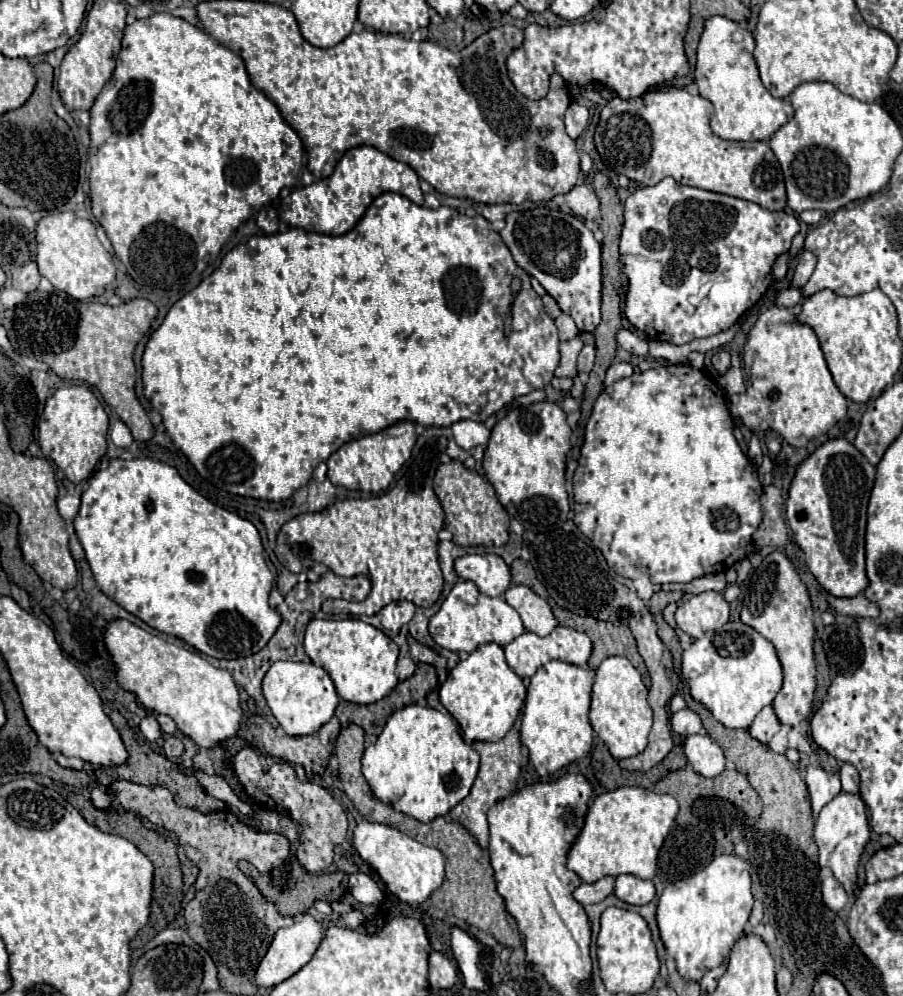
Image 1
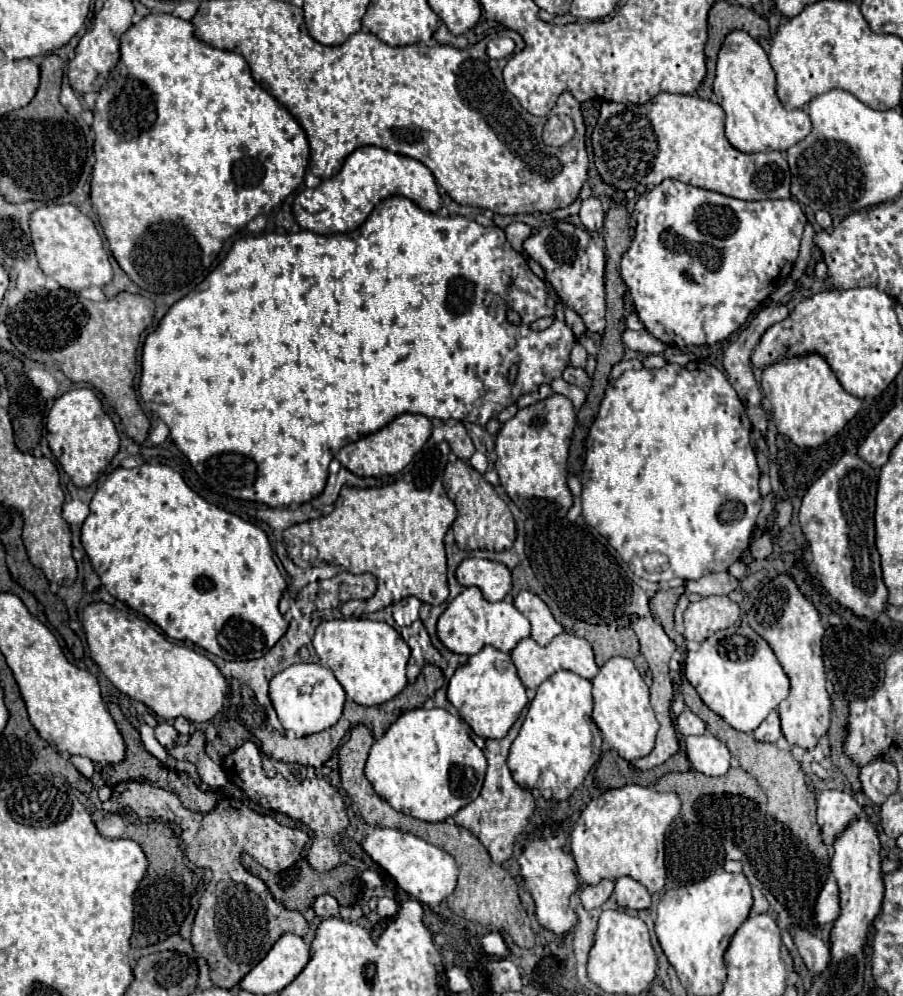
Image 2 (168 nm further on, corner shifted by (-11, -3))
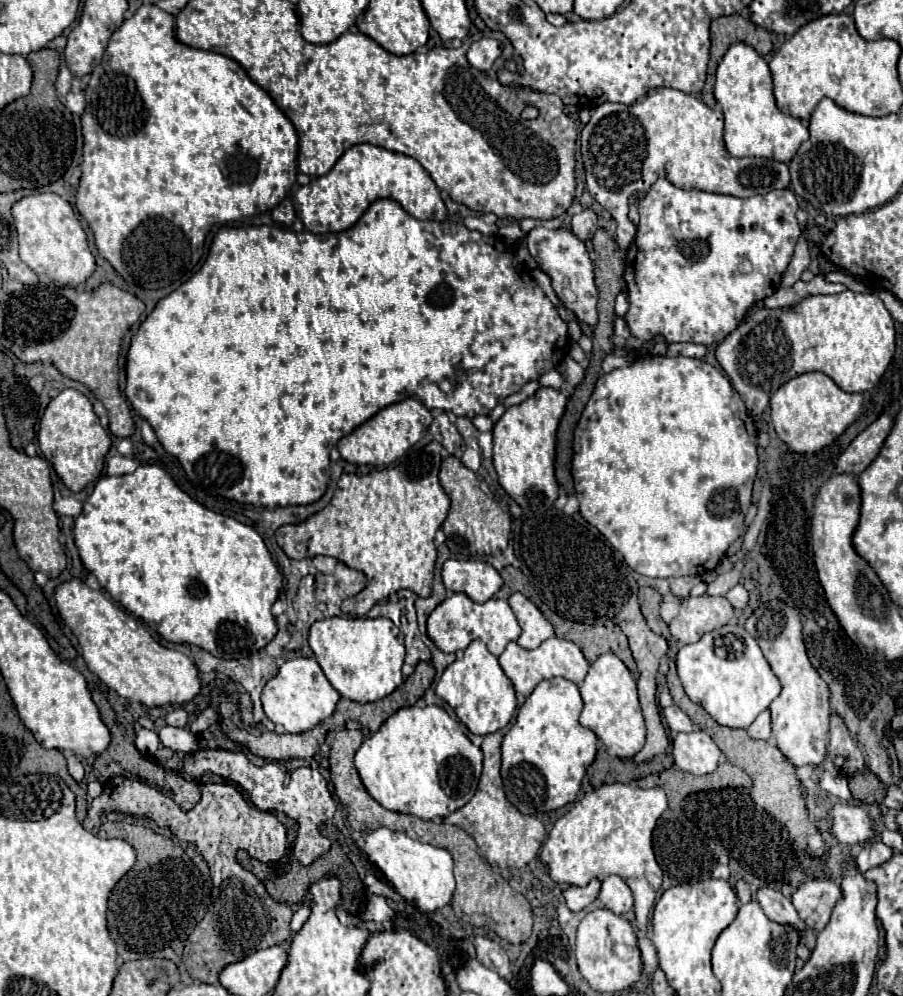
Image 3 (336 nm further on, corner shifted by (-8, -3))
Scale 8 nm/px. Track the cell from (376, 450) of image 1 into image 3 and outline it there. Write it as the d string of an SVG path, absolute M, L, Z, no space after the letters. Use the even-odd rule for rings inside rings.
M404 399L398 403L392 403L384 409L380 409L376 415L372 415L368 421L364 421L360 427L356 427L350 435L344 435L338 441L338 451L342 459L348 463L358 465L390 465L398 457L406 453L430 427L432 415L430 409L418 401L418 399Z

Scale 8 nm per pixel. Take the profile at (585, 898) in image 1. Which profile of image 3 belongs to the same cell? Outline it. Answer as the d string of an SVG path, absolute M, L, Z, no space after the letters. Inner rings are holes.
M592 879L584 887L566 887L564 889L564 899L570 911L582 911L586 905L590 905L600 893L600 881Z

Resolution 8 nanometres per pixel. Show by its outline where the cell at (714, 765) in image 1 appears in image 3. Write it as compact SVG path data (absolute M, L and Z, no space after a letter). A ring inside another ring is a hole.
M704 731L678 733L672 739L672 755L676 767L692 775L706 775L718 767L720 749L714 739Z

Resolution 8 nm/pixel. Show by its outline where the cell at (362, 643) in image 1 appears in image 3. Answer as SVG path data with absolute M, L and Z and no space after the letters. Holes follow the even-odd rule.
M330 617L330 619L322 619L316 621L310 631L308 631L308 643L314 651L314 657L318 661L318 665L322 667L326 679L332 683L332 687L342 695L348 697L352 701L358 703L370 703L370 701L378 701L386 695L390 695L402 681L402 663L404 663L404 635L400 633L400 629L386 617Z

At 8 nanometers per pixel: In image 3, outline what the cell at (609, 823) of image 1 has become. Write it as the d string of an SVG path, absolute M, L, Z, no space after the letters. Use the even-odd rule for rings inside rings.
M612 783L586 793L566 815L562 815L542 845L540 861L548 867L552 881L568 885L586 885L590 879L620 875L634 893L634 915L638 949L642 955L642 973L652 975L658 969L658 957L648 939L648 913L662 885L662 869L652 851L652 831L658 817L666 811L666 793L660 787L642 789L638 785Z

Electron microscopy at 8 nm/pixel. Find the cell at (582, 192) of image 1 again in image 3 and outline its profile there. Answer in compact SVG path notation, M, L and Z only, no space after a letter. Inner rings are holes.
M584 209L582 213L572 217L572 233L580 239L580 241L588 241L592 239L592 235L598 229L598 217L592 209Z

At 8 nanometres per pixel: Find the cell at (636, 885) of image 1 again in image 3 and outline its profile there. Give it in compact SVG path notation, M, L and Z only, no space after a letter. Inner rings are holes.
M610 875L602 881L602 889L598 893L598 901L610 909L612 913L626 913L634 907L634 897L632 897L632 891L630 887L624 883L622 877L618 875Z

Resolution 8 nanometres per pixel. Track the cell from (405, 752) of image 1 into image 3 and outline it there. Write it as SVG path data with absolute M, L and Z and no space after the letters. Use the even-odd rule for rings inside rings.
M414 705L390 715L356 751L354 765L362 785L382 807L420 819L444 819L476 793L482 751L442 707L420 709Z

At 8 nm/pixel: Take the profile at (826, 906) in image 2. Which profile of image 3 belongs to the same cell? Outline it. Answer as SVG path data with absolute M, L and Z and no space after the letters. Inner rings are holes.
M830 879L806 881L792 893L792 905L800 919L814 931L822 931L828 925L832 909L840 899L842 889Z

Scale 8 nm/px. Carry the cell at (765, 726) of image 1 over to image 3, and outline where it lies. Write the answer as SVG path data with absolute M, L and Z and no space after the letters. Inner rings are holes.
M764 711L756 717L756 721L748 727L748 735L752 739L770 739L770 711Z

